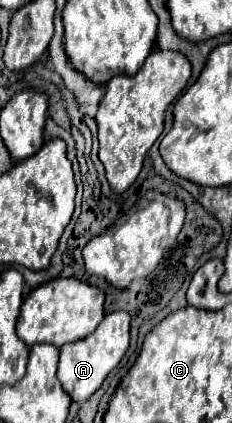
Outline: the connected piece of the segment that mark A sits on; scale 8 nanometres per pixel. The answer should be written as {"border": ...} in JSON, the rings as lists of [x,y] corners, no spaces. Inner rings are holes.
{"border":[[[127,311],[109,313],[103,317],[99,327],[91,335],[61,347],[57,375],[59,375],[63,389],[69,393],[69,397],[75,403],[85,403],[101,387],[105,377],[117,367],[117,363],[125,355],[129,347],[129,321],[131,317]]]}

